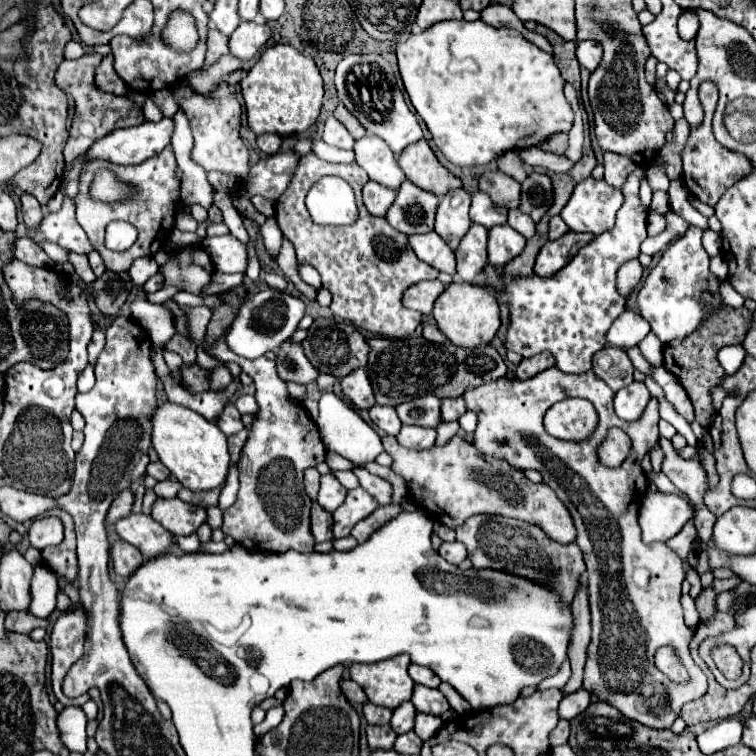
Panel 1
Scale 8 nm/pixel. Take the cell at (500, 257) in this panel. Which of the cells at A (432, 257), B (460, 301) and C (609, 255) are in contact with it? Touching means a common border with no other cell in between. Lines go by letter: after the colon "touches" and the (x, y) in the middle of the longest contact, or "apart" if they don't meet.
A: apart
B: apart
C: touches (494, 266)

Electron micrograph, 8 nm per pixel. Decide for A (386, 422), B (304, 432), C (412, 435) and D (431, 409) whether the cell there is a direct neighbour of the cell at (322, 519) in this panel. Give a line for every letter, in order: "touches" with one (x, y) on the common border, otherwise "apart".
A: apart
B: touches (310, 523)
C: apart
D: apart

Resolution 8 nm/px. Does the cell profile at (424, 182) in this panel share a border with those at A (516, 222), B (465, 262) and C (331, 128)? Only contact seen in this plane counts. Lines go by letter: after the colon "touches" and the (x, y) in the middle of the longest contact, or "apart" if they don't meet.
A: apart
B: apart
C: apart

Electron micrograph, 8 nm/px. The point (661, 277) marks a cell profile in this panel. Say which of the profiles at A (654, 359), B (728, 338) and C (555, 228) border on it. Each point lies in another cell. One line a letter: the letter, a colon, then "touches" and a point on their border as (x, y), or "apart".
A: touches (657, 337)
B: touches (697, 328)
C: apart

